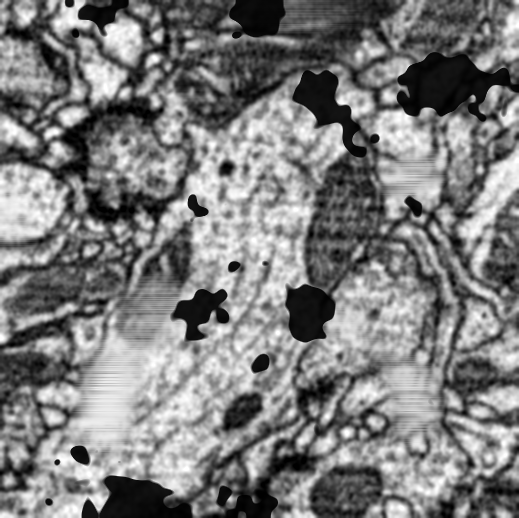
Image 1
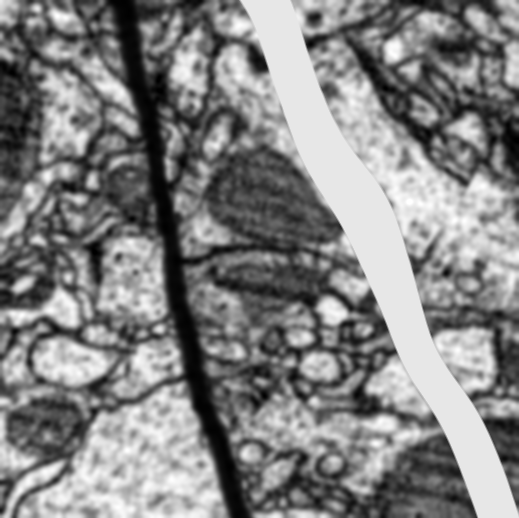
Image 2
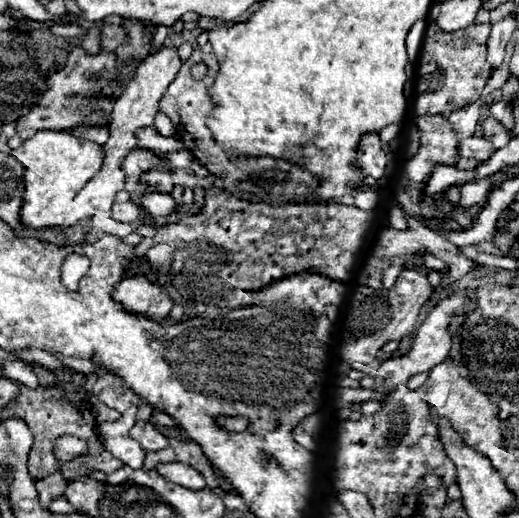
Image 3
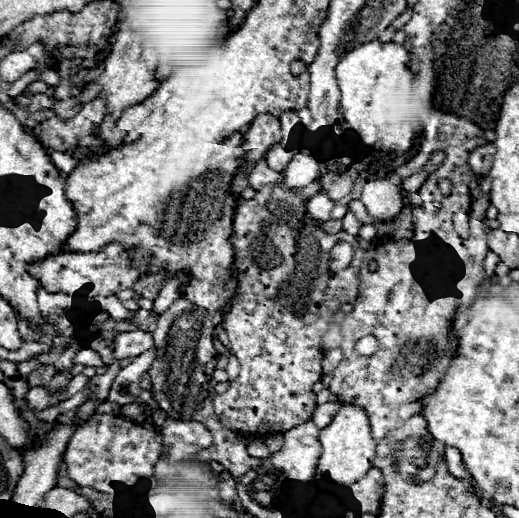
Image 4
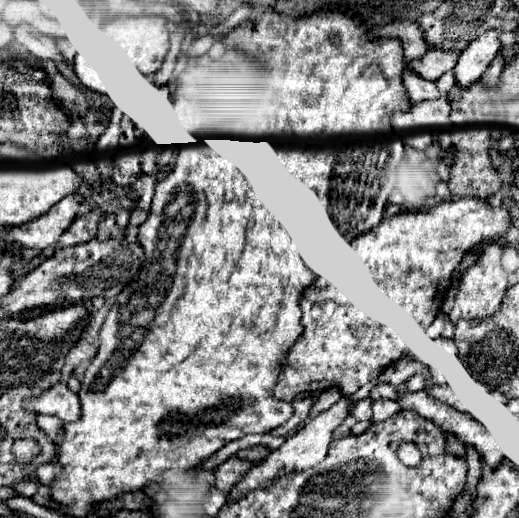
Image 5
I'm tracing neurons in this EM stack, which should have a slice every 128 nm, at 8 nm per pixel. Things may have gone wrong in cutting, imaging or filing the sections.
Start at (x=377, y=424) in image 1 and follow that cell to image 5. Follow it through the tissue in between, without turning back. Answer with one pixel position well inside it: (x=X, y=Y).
(x=363, y=410)

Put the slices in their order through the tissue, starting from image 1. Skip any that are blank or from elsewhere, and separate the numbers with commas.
1, 5, 3, 2, 4

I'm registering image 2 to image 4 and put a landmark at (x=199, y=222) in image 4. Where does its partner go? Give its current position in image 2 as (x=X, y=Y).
(x=255, y=207)

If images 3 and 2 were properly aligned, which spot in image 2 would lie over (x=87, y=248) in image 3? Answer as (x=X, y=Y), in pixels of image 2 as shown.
(x=461, y=294)

